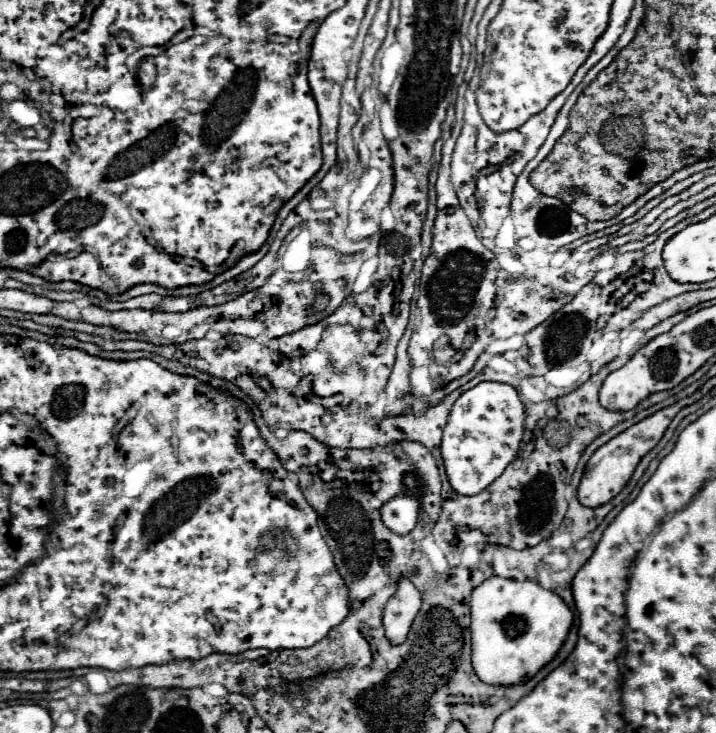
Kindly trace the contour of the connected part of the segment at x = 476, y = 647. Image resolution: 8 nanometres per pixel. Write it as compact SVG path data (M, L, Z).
M492 576L472 590L472 668L480 680L492 686L518 686L538 674L562 648L572 628L572 612L562 602L562 598L550 590L544 590L532 580L506 580Z

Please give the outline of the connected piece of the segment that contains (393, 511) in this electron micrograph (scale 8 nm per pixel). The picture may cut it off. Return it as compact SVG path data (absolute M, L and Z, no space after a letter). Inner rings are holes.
M396 496L382 506L382 522L396 534L408 534L418 518L418 504L410 496Z

